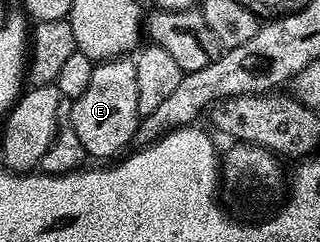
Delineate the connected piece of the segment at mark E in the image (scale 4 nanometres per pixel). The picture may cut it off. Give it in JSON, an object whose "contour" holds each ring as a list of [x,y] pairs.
{"contour":[[[126,55],[94,64],[87,91],[72,98],[70,105],[73,106],[70,109],[68,106],[67,115],[75,127],[75,135],[79,135],[79,143],[83,143],[90,158],[116,158],[122,151],[128,150],[129,141],[131,145],[136,138],[137,123],[143,116],[139,111],[139,82],[135,80],[134,58]]]}

